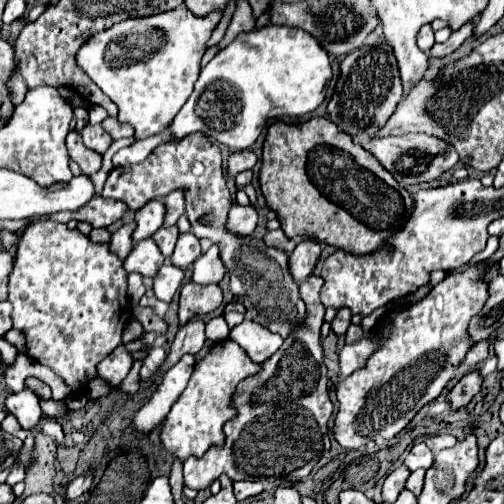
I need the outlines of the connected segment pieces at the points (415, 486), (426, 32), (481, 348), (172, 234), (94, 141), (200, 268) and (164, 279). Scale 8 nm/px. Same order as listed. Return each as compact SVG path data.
M418 469L418 471L414 471L414 473L408 477L408 481L406 481L406 489L412 491L414 495L420 495L422 485L424 485L424 469Z
M424 25L418 33L418 47L422 51L428 51L432 45L434 45L434 31L432 31L430 25Z
M488 339L476 343L476 345L466 353L464 365L478 365L478 363L482 363L482 361L488 357L488 343L490 343Z
M172 225L172 227L160 227L160 229L156 231L156 235L152 235L152 239L158 243L158 247L160 247L160 251L162 251L162 255L164 255L166 259L172 255L178 235L180 235L180 231L178 231L176 225Z
M88 123L82 131L80 131L82 139L84 139L84 145L88 149L94 149L98 153L106 153L106 149L110 147L112 143L112 137L102 129L102 125L92 125Z
M212 245L206 253L202 253L200 259L196 259L196 263L192 267L194 267L192 281L196 281L200 285L220 283L226 273L224 265L220 261L220 255L218 255L218 245Z
M166 261L162 265L162 269L158 271L156 279L154 279L154 293L160 301L170 303L174 299L174 295L178 293L178 289L182 287L184 281L184 271L176 265L172 265L170 261Z

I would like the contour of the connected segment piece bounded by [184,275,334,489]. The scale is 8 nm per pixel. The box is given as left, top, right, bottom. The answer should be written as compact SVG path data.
M308 275L300 283L300 295L308 309L308 321L302 329L298 329L292 337L284 341L284 345L260 365L260 371L252 377L246 377L238 383L236 393L232 397L232 407L236 409L236 417L224 425L224 445L210 447L200 459L188 457L184 461L184 483L190 489L208 489L220 475L228 475L232 481L262 481L262 483L282 483L292 485L294 481L306 479L312 469L318 465L322 455L330 449L330 431L328 421L334 415L334 405L328 397L328 379L324 365L324 351L320 345L320 327L324 323L326 307L320 303L320 289L324 281L318 275Z

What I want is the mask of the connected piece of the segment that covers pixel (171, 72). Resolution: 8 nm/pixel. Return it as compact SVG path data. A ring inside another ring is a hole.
M184 5L144 19L126 19L90 37L80 47L76 61L118 105L118 121L130 123L136 131L136 139L146 139L170 127L172 119L186 103L200 75L200 61L206 53L210 35L220 19L222 11L212 11L208 17L194 17ZM152 29L164 31L166 37L166 43L156 53L138 45L138 37Z

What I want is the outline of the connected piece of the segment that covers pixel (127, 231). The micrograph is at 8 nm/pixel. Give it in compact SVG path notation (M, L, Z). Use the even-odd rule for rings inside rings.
M126 223L122 225L118 231L112 233L112 239L110 239L110 249L116 251L116 255L120 259L126 259L130 255L130 251L134 249L134 241L132 241L132 231L134 231L136 223Z

